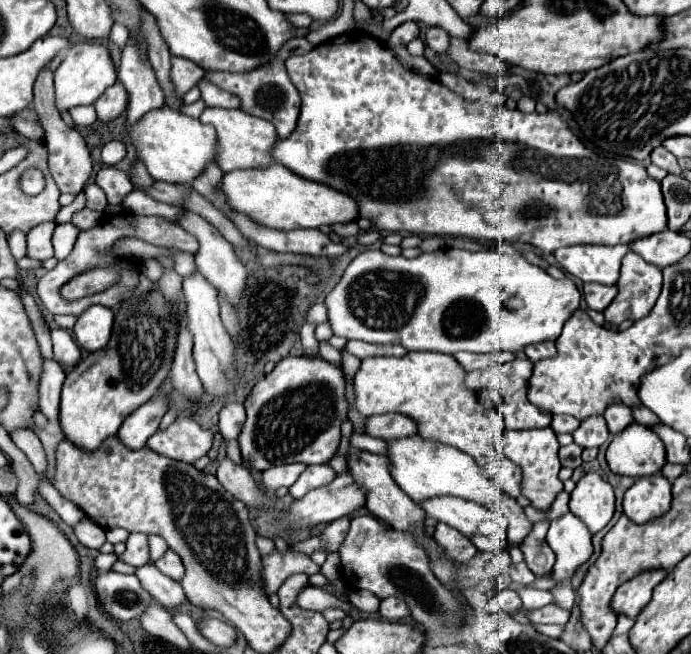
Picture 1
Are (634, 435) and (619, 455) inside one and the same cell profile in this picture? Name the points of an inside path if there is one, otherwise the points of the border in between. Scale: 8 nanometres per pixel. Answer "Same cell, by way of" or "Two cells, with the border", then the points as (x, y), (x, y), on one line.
Same cell, by way of (621, 449)

